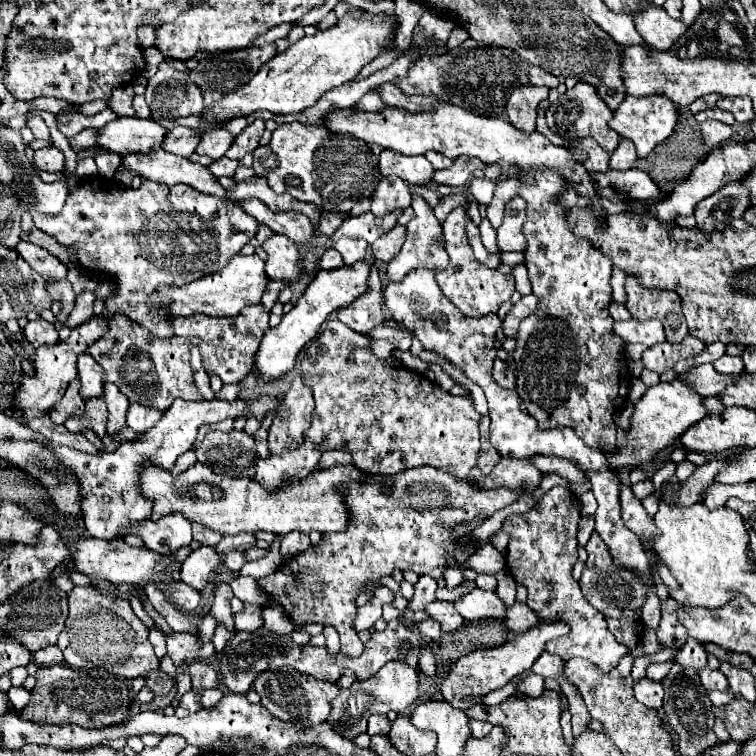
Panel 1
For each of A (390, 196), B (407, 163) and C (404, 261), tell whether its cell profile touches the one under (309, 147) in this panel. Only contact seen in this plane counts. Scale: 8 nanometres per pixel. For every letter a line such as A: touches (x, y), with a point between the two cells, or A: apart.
A: touches (376, 186)
B: touches (378, 167)
C: apart

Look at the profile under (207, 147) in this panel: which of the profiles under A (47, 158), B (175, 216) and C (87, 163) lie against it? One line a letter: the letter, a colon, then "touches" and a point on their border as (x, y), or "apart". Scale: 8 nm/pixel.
A: apart
B: apart
C: apart

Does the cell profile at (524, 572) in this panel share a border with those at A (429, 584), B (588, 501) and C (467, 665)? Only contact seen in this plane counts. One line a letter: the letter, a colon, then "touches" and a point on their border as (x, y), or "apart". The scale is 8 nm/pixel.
A: apart
B: touches (579, 507)
C: touches (559, 636)

